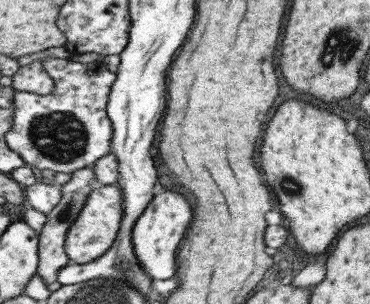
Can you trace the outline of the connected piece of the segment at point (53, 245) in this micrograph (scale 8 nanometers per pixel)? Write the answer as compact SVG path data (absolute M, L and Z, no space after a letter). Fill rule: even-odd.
M85 166L76 169L70 173L70 179L60 185L60 198L55 207L46 215L46 220L38 233L37 256L38 277L41 277L43 285L51 285L53 281L57 281L57 273L61 267L65 267L69 263L64 250L64 239L69 226L75 221L79 210L87 199L88 193L91 191L91 185L101 186L93 173L91 166Z

